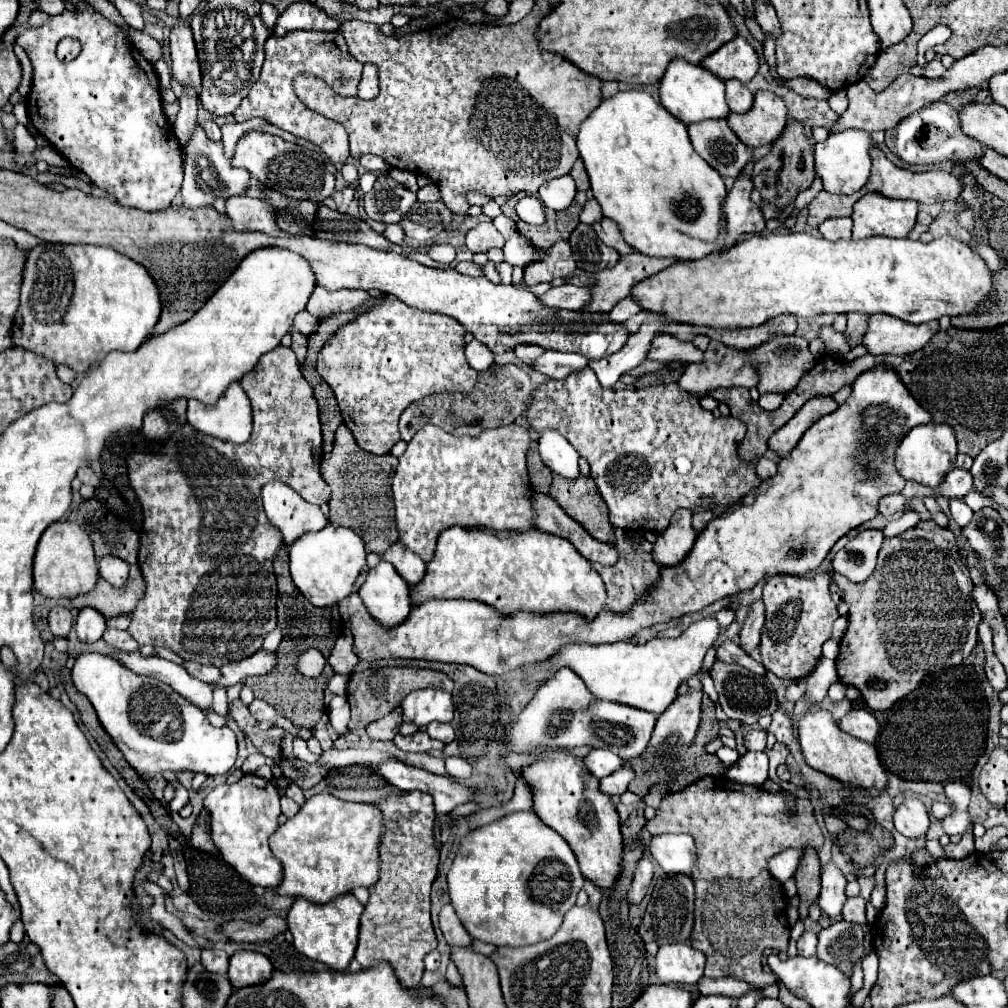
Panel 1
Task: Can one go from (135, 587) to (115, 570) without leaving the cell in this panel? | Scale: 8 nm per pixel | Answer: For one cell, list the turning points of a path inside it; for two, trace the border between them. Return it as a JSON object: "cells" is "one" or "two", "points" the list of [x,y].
{"cells":"two","points":[[101,578],[108,581],[108,583],[110,583],[110,585],[113,585],[114,587],[121,587],[128,580],[129,570],[131,566]]}

